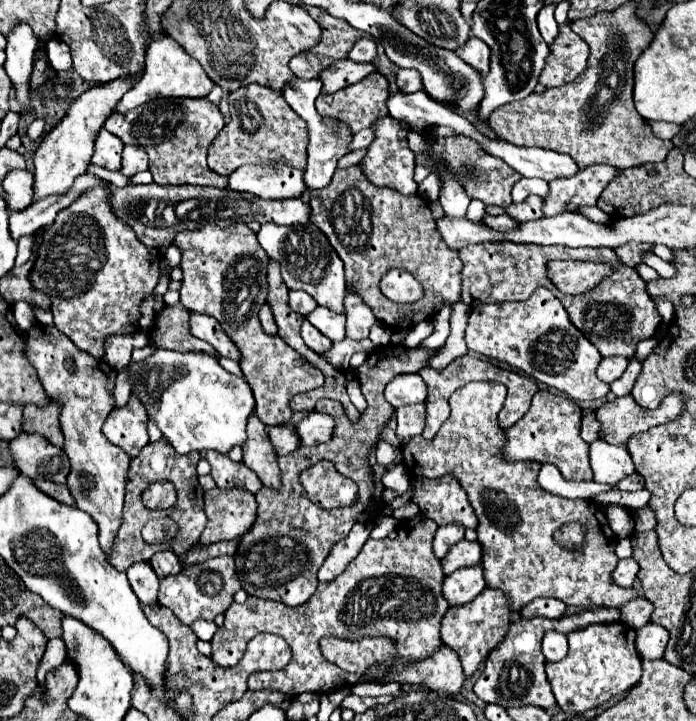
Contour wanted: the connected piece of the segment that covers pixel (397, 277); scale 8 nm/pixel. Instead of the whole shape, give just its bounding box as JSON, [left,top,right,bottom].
[380,269,422,303]

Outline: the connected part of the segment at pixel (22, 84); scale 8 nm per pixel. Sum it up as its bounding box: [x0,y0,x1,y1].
[4,25,38,113]

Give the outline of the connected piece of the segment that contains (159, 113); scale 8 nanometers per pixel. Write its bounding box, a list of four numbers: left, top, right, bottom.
[104,97,228,189]

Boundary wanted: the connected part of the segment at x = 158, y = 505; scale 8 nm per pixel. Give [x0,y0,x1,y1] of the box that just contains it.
[142,483,176,509]

